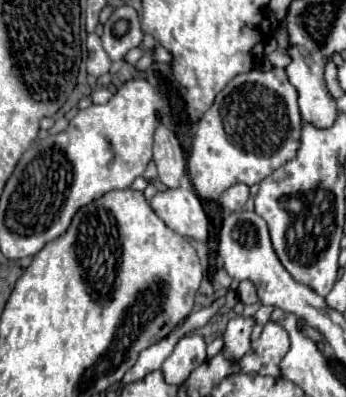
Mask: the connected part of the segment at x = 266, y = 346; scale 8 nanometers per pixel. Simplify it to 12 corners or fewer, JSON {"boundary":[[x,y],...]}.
{"boundary":[[275,321],[263,327],[241,371],[277,377],[290,348],[288,333]]}

